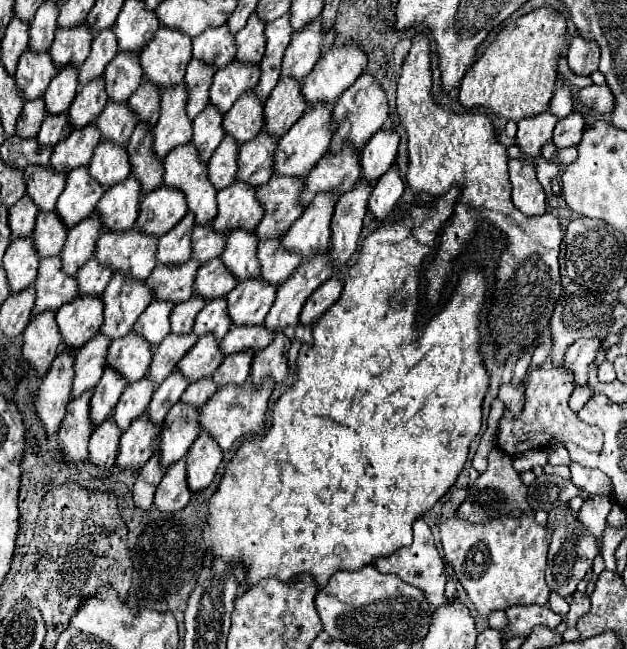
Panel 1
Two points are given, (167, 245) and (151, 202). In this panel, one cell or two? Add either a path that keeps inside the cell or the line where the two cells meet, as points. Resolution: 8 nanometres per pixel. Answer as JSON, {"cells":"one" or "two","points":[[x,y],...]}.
{"cells":"two","points":[[158,238],[178,225],[186,216],[186,213],[189,212]]}

